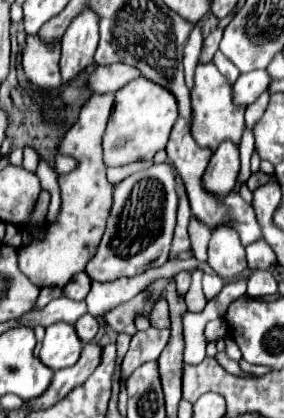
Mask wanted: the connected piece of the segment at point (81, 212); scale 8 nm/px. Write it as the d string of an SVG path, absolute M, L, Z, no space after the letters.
M92 95L80 109L78 121L72 125L72 129L66 133L60 153L72 155L78 161L78 167L68 173L60 175L60 191L62 191L62 209L56 223L46 225L46 237L40 243L32 243L28 247L22 247L18 253L18 265L20 271L32 279L38 287L58 285L60 289L70 281L74 273L84 271L86 263L92 259L92 255L98 249L100 237L106 227L106 219L112 205L112 191L114 185L106 181L106 167L102 161L102 135L112 111L114 95Z

